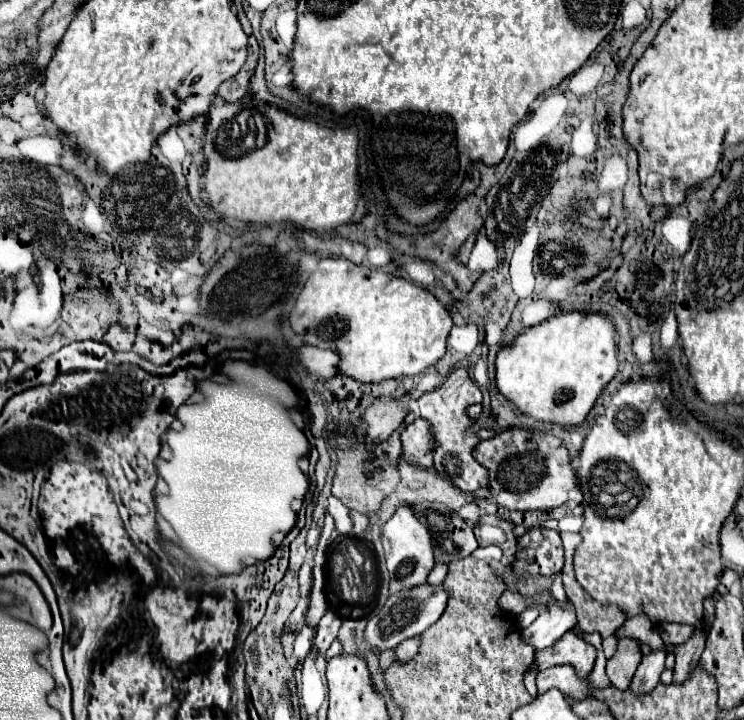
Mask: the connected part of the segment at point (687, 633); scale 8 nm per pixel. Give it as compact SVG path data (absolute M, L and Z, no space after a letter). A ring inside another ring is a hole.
M663 623L658 629L667 629L667 645L680 645L684 643L693 633L693 626L677 623Z

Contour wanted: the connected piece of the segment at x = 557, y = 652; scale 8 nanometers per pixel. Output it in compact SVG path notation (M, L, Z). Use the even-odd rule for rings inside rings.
M567 631L553 645L553 649L545 649L545 651L541 651L541 655L535 657L535 667L541 671L541 669L569 663L577 669L577 673L581 673L581 677L587 677L593 669L595 655L597 653L595 653L595 647L591 643L587 643L575 631Z

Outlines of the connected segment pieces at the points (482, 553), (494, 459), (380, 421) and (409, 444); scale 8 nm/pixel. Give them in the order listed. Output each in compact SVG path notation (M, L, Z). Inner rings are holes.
M489 545L487 547L479 547L472 554L475 559L483 560L490 565L493 560L502 560L502 550L495 545Z
M511 427L493 439L481 441L473 455L489 469L489 487L493 489L491 499L509 511L559 507L567 501L569 491L577 485L577 475L571 465L567 447L551 433L531 433L527 429Z
M375 399L373 405L365 411L365 421L369 421L369 441L385 441L389 435L399 429L409 409L399 405L395 399Z
M417 417L411 425L407 425L401 433L403 451L413 455L417 465L431 467L433 465L433 429L431 423L423 417Z

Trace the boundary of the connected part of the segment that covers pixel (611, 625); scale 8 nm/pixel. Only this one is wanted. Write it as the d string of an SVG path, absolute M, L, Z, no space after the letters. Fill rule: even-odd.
M561 533L561 539L563 539L563 547L565 547L565 565L561 571L563 587L565 587L569 601L575 605L579 627L585 633L597 632L603 639L613 637L615 631L627 621L627 615L617 605L603 605L603 603L595 601L577 583L575 571L573 571L573 555L575 555L577 545L581 543L581 535L579 533Z

